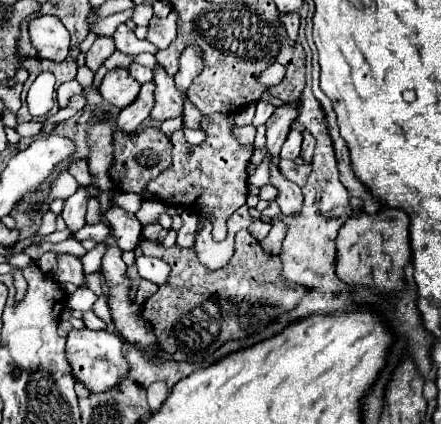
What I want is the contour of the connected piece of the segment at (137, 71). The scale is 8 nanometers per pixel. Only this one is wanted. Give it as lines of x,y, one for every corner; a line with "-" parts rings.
131,64
129,66
129,74
139,82
139,84
145,84
153,78
153,72
151,68
145,68
145,66
139,66
139,64

